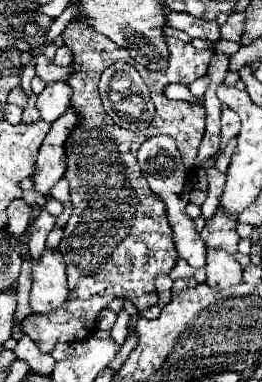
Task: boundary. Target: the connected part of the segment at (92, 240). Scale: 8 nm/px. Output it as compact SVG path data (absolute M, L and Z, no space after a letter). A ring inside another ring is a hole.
M72 23L66 27L66 31L62 33L62 39L68 47L72 47L74 53L74 65L76 71L66 79L66 83L72 87L74 95L72 95L72 107L80 109L80 113L84 115L84 121L80 121L80 125L76 125L70 133L68 145L66 145L66 153L68 153L68 169L66 169L66 179L70 183L70 201L72 201L72 215L64 227L64 237L58 245L64 261L66 261L66 281L68 281L68 299L64 301L64 305L52 313L46 315L28 315L22 321L22 331L38 345L38 349L42 353L50 353L54 349L56 343L74 343L74 341L82 341L84 337L94 335L96 331L96 317L98 313L116 297L128 299L136 305L138 311L144 311L152 305L156 305L158 295L156 295L156 287L154 287L154 279L156 275L168 275L172 271L172 267L176 265L176 249L172 245L172 227L168 225L168 217L166 217L166 209L164 203L160 201L160 197L156 197L156 193L148 187L148 183L144 181L144 177L140 175L138 169L138 161L136 161L136 153L140 149L140 145L148 139L154 137L158 133L166 133L172 135L178 145L180 145L180 153L184 159L186 169L194 169L196 163L196 155L198 155L198 147L202 143L202 135L204 135L204 117L206 111L202 105L194 105L194 103L186 103L186 101L170 101L164 95L164 87L170 83L192 83L196 81L200 75L206 75L206 69L214 57L214 51L206 49L206 51L198 51L194 49L190 43L184 43L176 37L168 37L168 63L170 65L163 71L146 71L146 67L138 65L132 57L128 57L128 53L118 47L116 43L108 41L104 35L92 31L86 23ZM123 61L136 67L136 71L140 73L140 77L144 79L144 83L148 85L152 97L154 91L160 93L158 95L158 109L154 115L154 121L142 129L140 133L130 131L130 129L120 129L120 125L116 125L116 121L112 121L112 117L108 117L100 93L98 93L98 81L100 81L100 73L106 69L106 65L114 62Z

